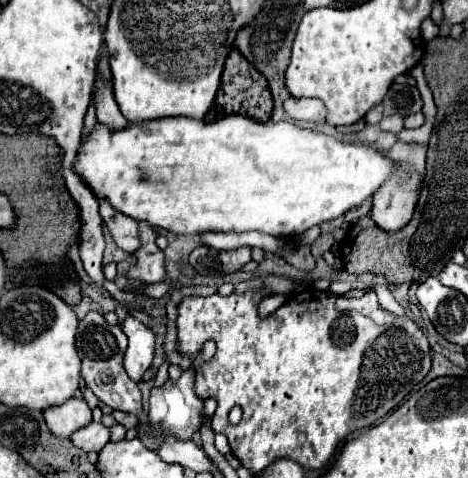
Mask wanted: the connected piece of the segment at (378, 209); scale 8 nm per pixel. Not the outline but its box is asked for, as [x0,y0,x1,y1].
[371,163,419,233]

